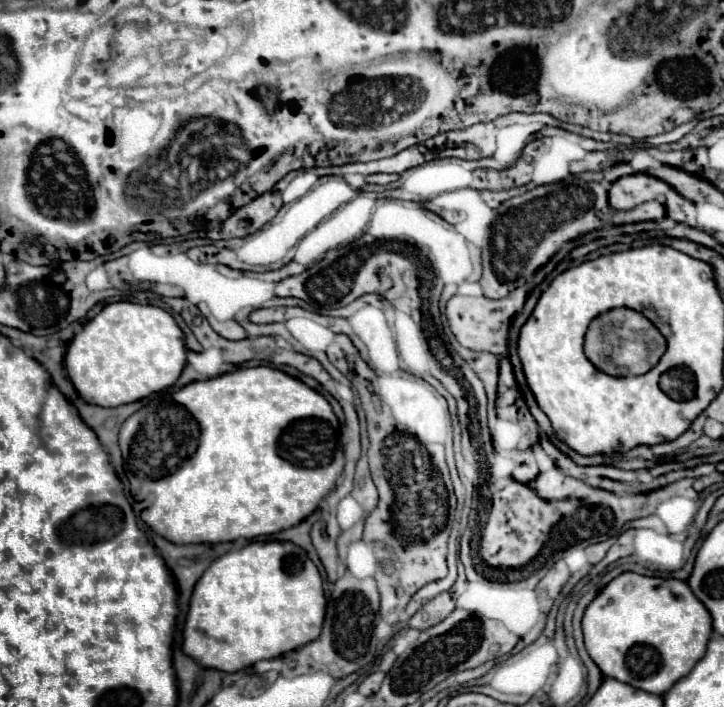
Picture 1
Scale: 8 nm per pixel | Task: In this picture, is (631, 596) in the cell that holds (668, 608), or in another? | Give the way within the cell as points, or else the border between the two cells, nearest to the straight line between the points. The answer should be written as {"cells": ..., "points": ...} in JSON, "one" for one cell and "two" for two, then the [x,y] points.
{"cells":"one","points":[[667,609]]}

